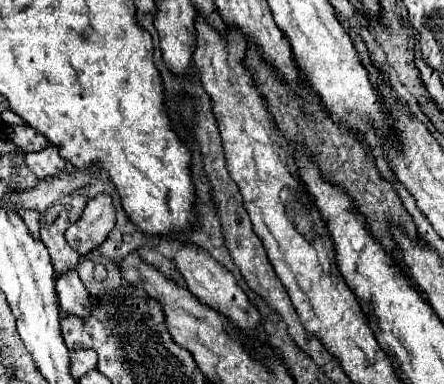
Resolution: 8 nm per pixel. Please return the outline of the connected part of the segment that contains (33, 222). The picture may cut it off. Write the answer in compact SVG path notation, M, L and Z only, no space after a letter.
M18 208L18 214L20 214L22 220L28 224L30 232L32 232L34 236L38 236L38 230L40 230L40 212L38 212L36 208L30 208L30 210Z

